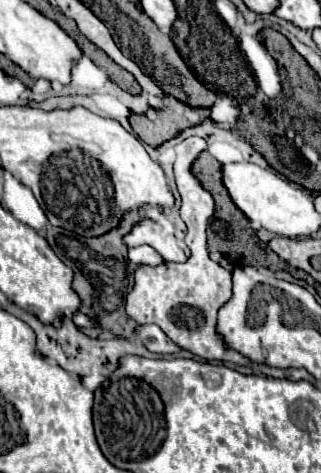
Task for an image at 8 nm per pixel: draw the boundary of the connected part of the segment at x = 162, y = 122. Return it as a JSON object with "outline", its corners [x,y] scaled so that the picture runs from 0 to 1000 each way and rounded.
{"outline":[[[514,205],[508,222],[514,226],[489,235],[495,243],[489,243],[483,256],[464,256],[445,243],[408,243],[402,247],[402,260],[408,260],[414,277],[433,285],[439,298],[452,298],[470,311],[495,311],[514,298],[551,290],[564,277],[657,252],[651,230],[583,226],[576,218],[564,218],[539,205]]]}

